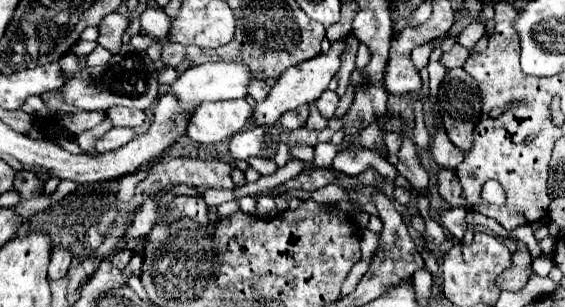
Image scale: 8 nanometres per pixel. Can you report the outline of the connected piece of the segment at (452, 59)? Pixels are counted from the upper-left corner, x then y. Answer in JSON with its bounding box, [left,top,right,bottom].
[440,43,470,69]

